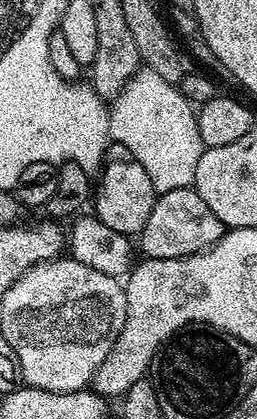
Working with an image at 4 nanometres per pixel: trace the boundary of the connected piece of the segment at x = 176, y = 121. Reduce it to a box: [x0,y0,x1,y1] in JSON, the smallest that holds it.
[108,68,206,195]

